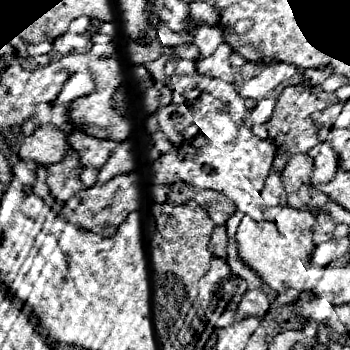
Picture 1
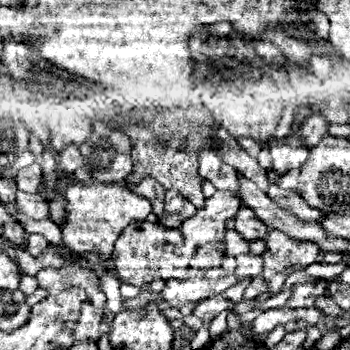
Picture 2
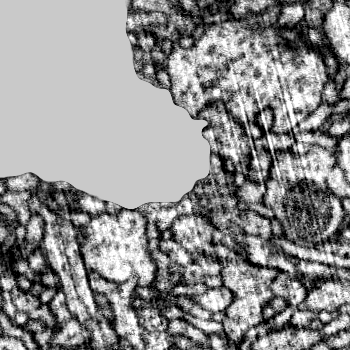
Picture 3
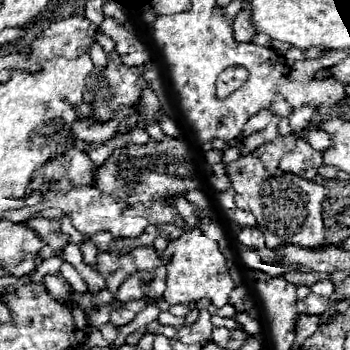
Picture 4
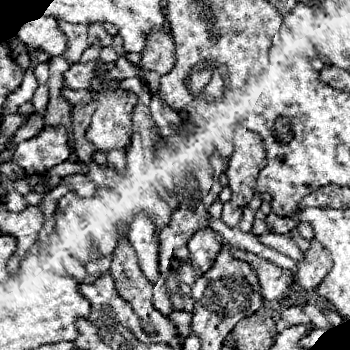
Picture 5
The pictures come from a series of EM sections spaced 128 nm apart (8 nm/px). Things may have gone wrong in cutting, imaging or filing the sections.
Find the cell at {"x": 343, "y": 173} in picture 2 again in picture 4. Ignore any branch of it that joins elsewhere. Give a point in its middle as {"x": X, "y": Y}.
{"x": 287, "y": 210}

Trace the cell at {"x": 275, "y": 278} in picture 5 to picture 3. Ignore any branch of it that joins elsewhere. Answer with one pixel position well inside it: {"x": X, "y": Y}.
{"x": 336, "y": 181}

